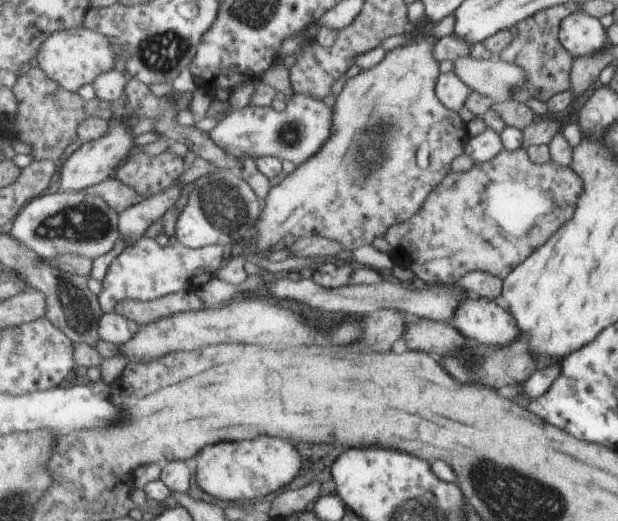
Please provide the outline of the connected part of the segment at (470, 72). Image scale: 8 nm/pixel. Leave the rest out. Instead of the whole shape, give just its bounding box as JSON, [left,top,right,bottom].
[454,57,524,102]

